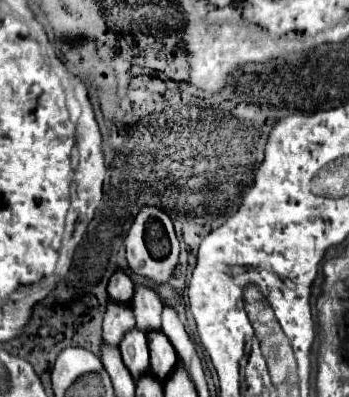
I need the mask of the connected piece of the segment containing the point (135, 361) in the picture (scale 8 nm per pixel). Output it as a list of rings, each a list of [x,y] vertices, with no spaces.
[[[135,329],[131,337],[125,337],[121,349],[123,363],[127,365],[131,377],[137,381],[143,373],[149,371],[149,349],[147,349],[147,339]]]

